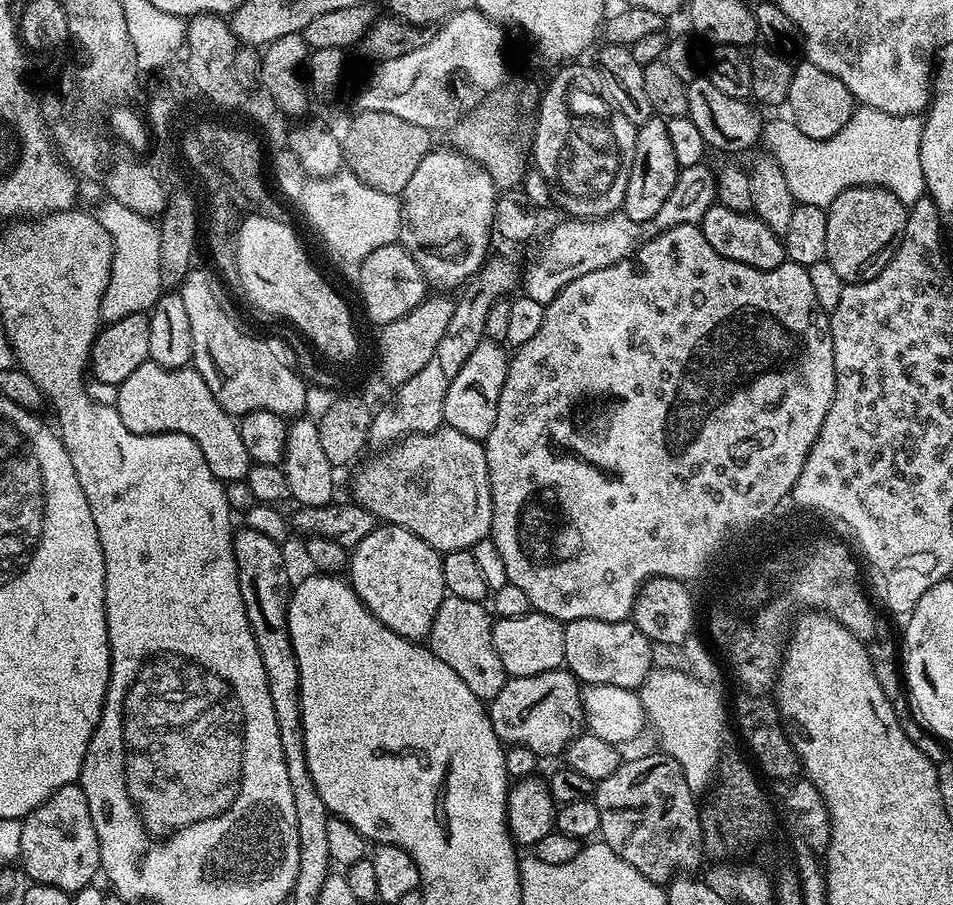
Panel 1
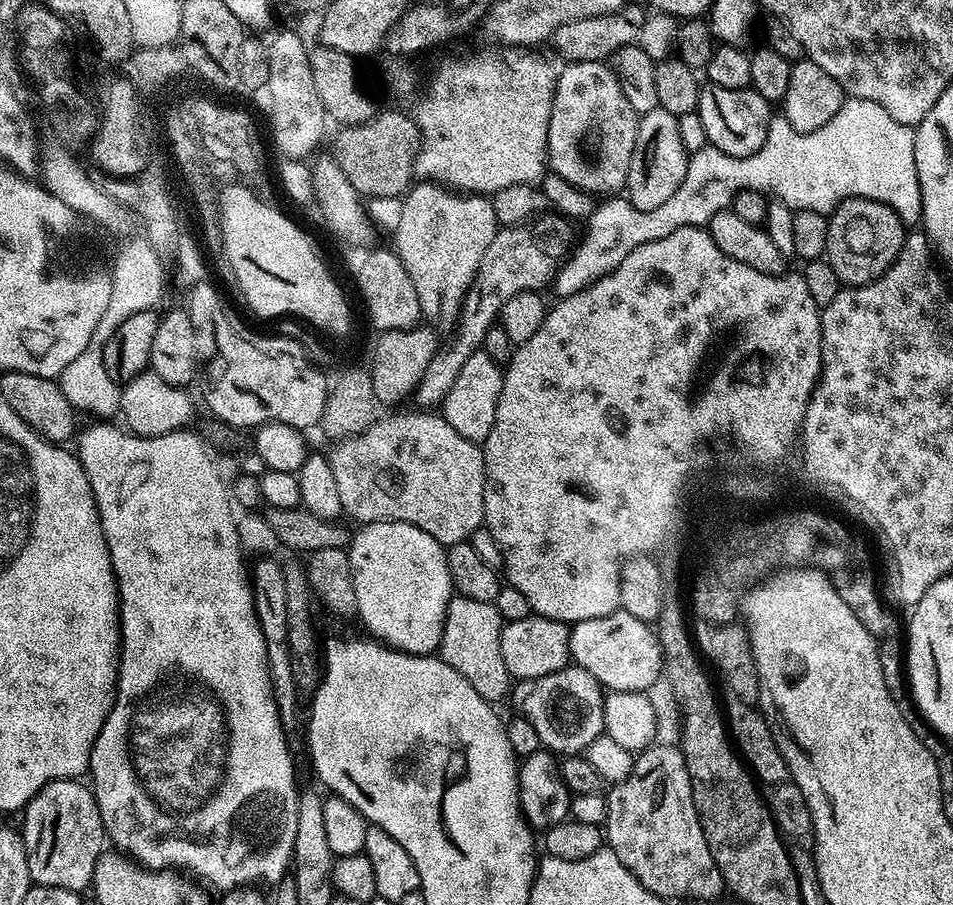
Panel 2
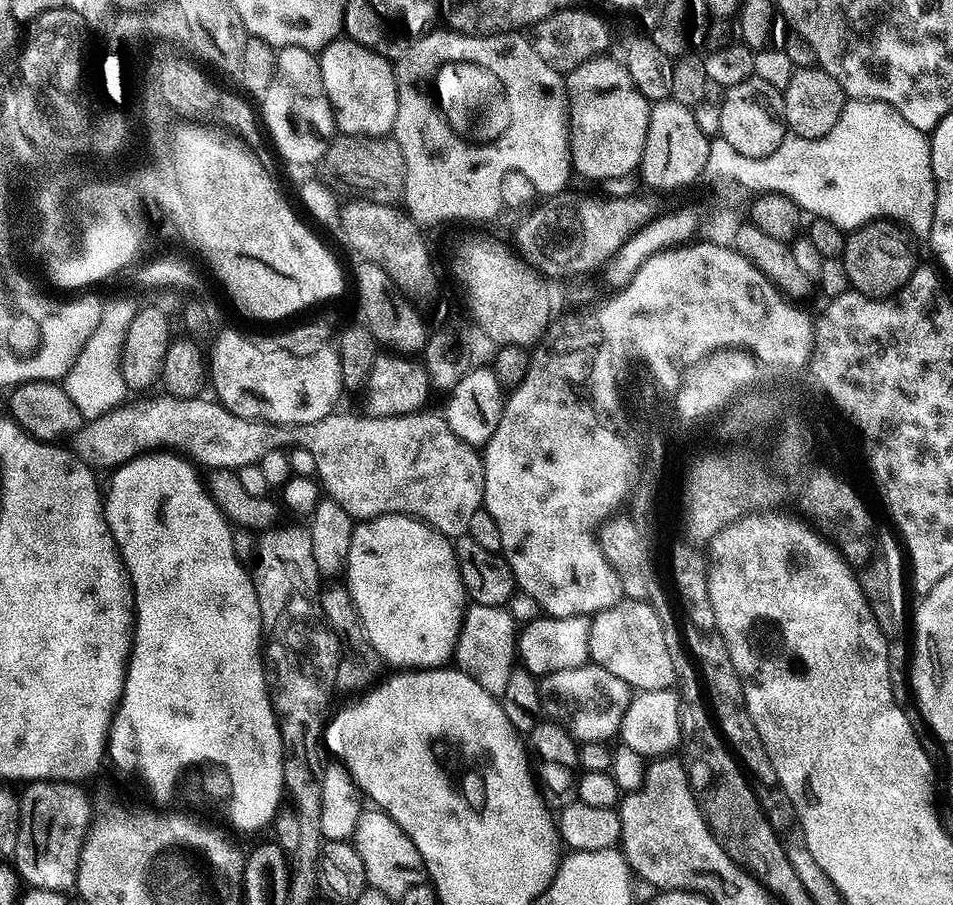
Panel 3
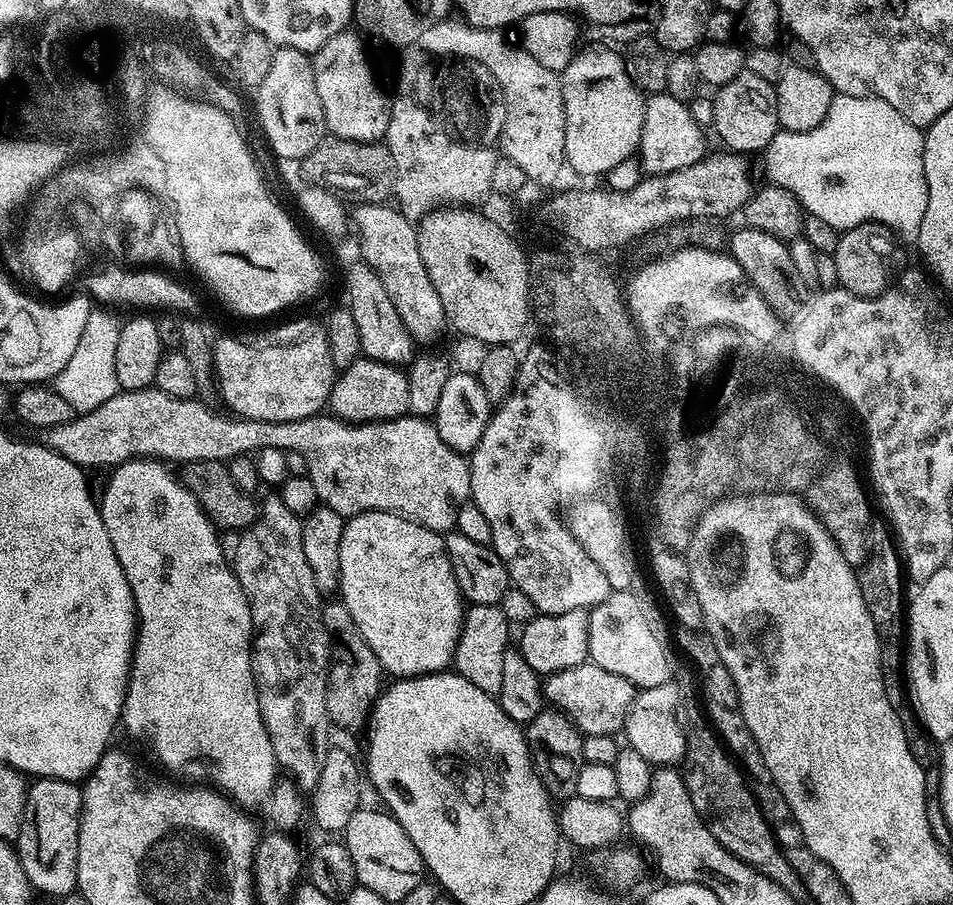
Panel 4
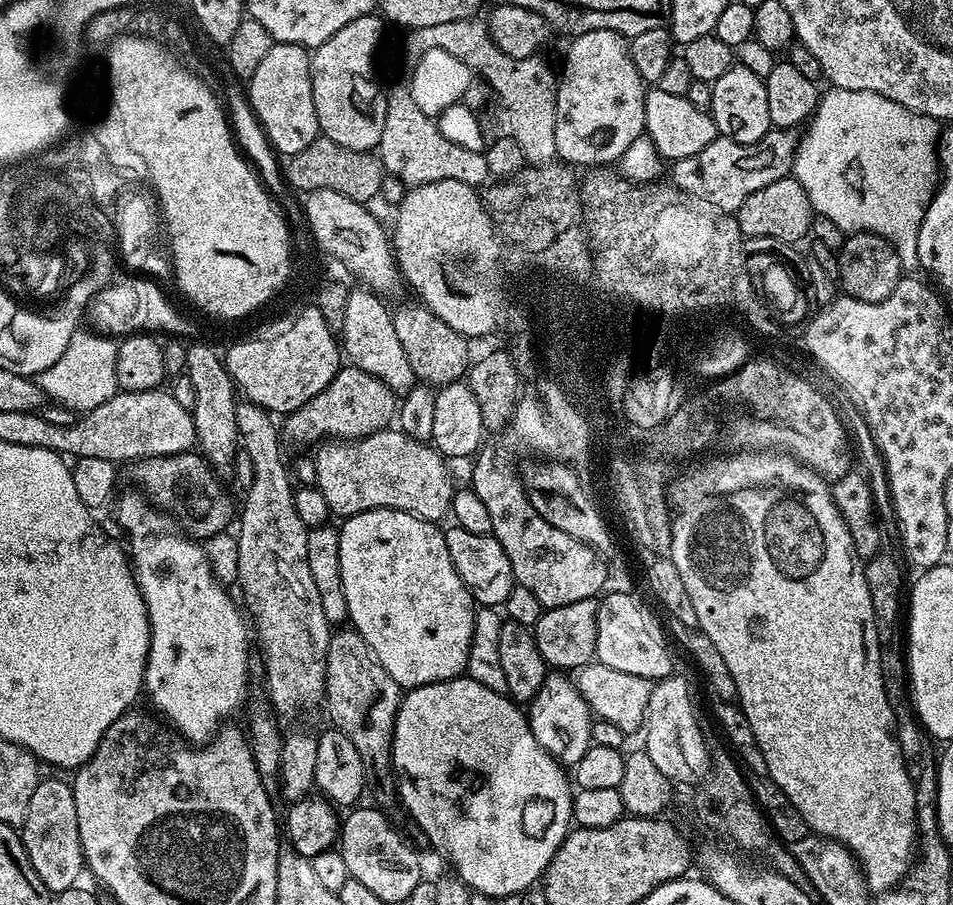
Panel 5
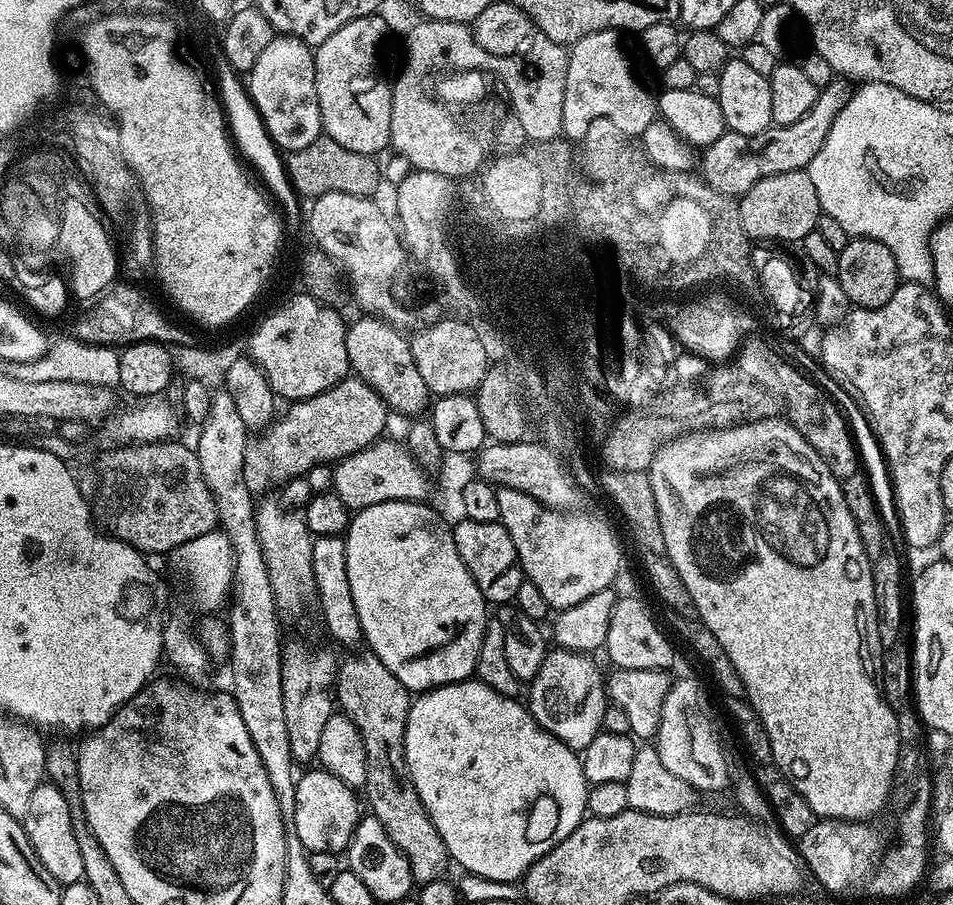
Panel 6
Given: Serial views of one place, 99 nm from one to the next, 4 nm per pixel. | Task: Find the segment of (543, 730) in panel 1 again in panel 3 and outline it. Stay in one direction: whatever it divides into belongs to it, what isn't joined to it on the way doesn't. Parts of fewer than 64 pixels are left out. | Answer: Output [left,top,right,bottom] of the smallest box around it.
[539,663,630,745]

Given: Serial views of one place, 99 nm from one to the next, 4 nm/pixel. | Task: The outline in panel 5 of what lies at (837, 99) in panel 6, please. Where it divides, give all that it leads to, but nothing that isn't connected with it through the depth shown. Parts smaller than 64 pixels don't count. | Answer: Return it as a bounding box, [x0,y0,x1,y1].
[671,128,798,214]

